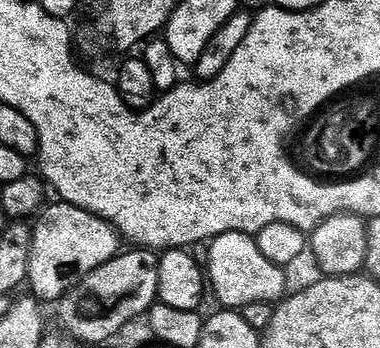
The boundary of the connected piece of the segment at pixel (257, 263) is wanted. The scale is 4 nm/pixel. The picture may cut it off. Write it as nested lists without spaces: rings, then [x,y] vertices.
[[[229,231],[210,242],[208,249],[211,250],[207,253],[207,261],[205,257],[205,273],[209,278],[209,289],[212,294],[215,292],[224,310],[241,311],[253,303],[275,303],[288,292],[284,266],[265,259],[252,234]]]

